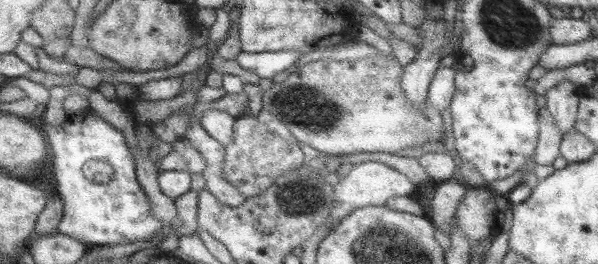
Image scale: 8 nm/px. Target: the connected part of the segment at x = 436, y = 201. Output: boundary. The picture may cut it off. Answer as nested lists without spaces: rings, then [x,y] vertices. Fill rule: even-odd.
[[[447,179],[437,183],[433,198],[433,226],[449,238],[449,222],[453,220],[453,212],[466,191],[466,186],[457,179]]]

